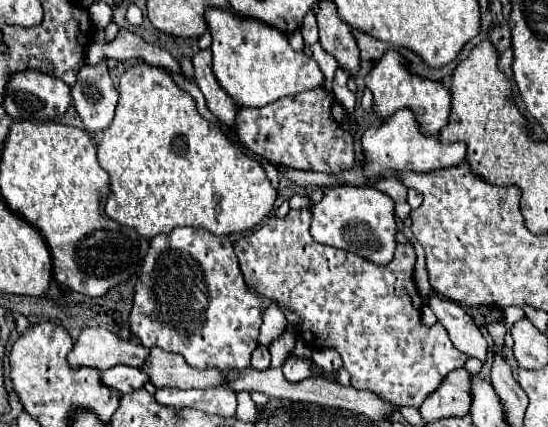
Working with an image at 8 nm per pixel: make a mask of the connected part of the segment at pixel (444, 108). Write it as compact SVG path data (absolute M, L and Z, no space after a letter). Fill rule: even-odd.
M387 52L387 56L383 56L367 74L365 84L373 92L373 112L381 120L389 118L401 108L409 108L415 114L419 130L427 136L435 136L439 132L439 126L443 128L443 124L447 124L447 116L451 114L449 90L441 82L433 82L417 76L397 52Z

